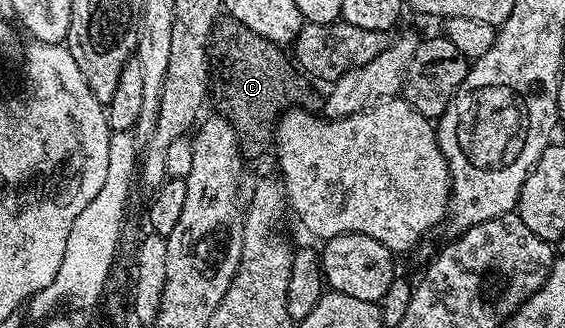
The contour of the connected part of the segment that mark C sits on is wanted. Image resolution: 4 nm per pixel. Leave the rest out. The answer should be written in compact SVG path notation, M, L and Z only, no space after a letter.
M231 16L217 18L216 27L212 30L212 38L208 41L211 105L213 102L216 105L215 113L225 118L236 130L241 155L248 160L258 157L267 146L269 149L273 145L276 122L282 111L299 103L296 101L304 94L303 88L300 87L301 75L294 69L289 55L287 58L280 50L283 49L277 43L258 36L258 32L254 32L254 28L246 28L246 24L242 24L242 20Z

